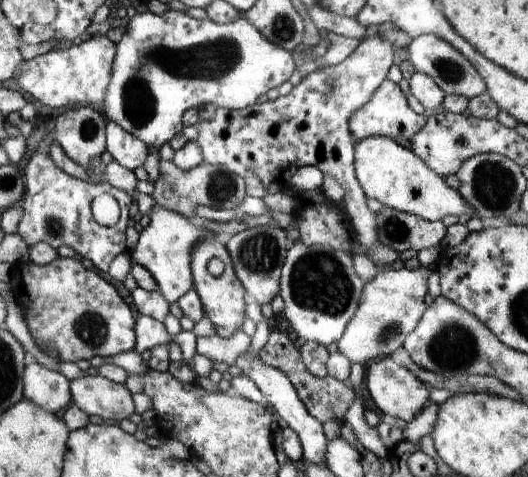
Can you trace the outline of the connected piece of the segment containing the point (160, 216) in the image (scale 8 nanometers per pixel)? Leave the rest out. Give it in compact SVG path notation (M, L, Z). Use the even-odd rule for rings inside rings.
M154 204L151 210L149 224L139 229L139 240L130 257L136 264L147 269L156 280L158 290L170 305L195 287L191 272L191 253L195 244L208 238L212 232L203 231L202 228L194 226L186 216L161 205Z

